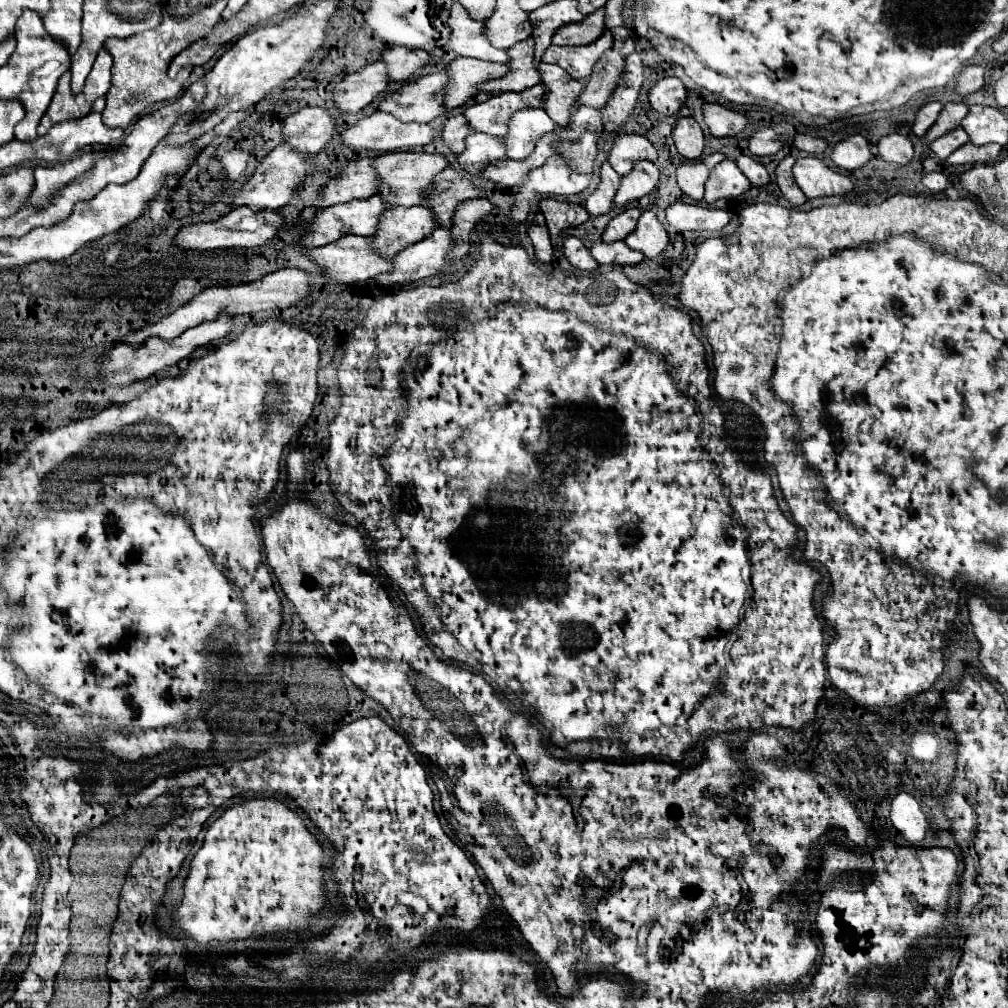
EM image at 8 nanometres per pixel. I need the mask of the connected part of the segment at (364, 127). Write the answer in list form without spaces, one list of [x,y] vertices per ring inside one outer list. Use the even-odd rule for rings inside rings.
[[[374,112],[368,118],[346,126],[340,132],[340,144],[350,150],[376,150],[376,152],[396,152],[404,148],[424,146],[436,138],[430,124],[404,124],[392,114]]]

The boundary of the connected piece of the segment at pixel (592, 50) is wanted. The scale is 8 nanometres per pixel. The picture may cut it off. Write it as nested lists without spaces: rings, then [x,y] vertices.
[[[606,30],[600,40],[584,46],[584,48],[568,48],[568,46],[548,46],[542,56],[542,62],[556,64],[564,68],[574,80],[586,80],[592,74],[592,66],[598,58],[612,48],[612,34]]]

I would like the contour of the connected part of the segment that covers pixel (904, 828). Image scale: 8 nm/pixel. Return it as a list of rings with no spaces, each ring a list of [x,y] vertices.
[[[902,792],[892,800],[890,820],[908,842],[924,840],[926,830],[928,830],[928,820],[926,820],[920,804],[910,794]]]

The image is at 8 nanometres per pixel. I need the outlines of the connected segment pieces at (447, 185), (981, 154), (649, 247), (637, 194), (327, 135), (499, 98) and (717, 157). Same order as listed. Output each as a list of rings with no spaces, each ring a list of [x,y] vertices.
[[[446,168],[444,172],[440,172],[440,176],[436,176],[432,184],[432,196],[428,196],[426,202],[432,212],[436,212],[436,222],[444,228],[452,226],[452,214],[458,204],[480,196],[480,190],[454,168]]]
[[[972,142],[960,146],[956,152],[952,152],[952,156],[948,156],[948,164],[990,164],[998,158],[1002,146],[998,144],[984,144],[984,146],[976,146]]]
[[[644,210],[636,230],[626,238],[626,244],[634,250],[644,252],[646,258],[656,258],[668,246],[668,232],[652,210]]]
[[[640,160],[636,168],[628,176],[622,176],[622,184],[614,196],[616,206],[624,206],[634,202],[646,194],[650,194],[658,184],[658,168],[650,160]]]
[[[300,108],[282,122],[284,142],[308,154],[318,154],[334,134],[334,120],[324,108]]]
[[[536,84],[522,92],[502,92],[488,98],[486,102],[468,106],[464,110],[464,116],[474,132],[484,132],[502,138],[508,132],[508,120],[512,112],[528,106],[542,106],[544,90],[544,84]]]
[[[712,152],[696,162],[688,162],[688,164],[682,164],[678,166],[676,170],[676,176],[678,176],[678,186],[680,190],[694,198],[694,200],[702,200],[702,194],[704,194],[704,184],[712,172],[712,168],[722,162],[726,156],[720,154],[720,152]]]

